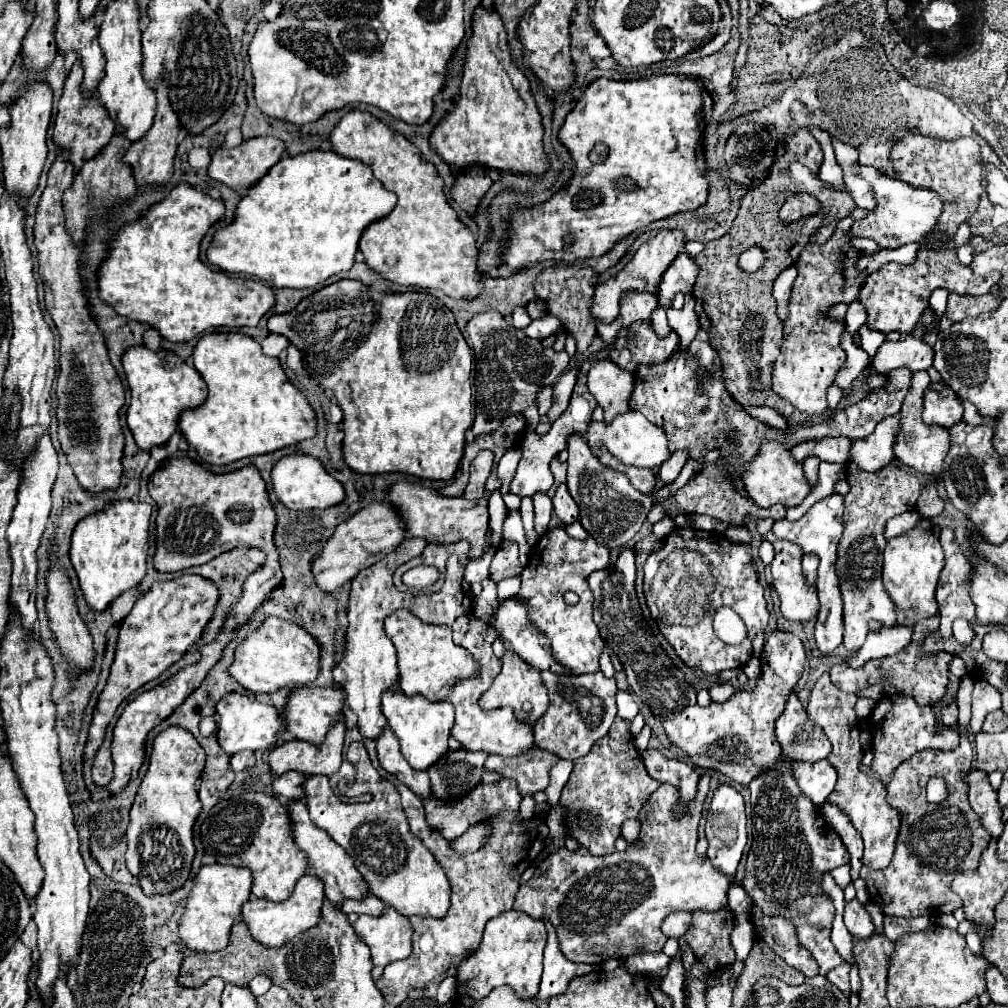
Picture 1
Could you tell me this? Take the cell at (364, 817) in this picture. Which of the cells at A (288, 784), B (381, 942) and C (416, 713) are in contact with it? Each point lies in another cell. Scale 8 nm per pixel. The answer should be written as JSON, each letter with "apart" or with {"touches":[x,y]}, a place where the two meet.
{"A":{"touches":[302,788]},"B":{"touches":[396,911]},"C":"apart"}

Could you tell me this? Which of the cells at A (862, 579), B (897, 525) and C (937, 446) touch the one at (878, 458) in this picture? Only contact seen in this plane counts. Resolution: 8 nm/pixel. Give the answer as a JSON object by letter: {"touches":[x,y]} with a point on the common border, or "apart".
{"A":{"touches":[867,470]},"B":"apart","C":{"touches":[895,436]}}

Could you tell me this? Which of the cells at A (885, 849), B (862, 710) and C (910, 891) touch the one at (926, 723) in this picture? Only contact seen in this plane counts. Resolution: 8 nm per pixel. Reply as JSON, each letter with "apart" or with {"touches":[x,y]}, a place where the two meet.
{"A":{"touches":[877,775]},"B":{"touches":[872,710]},"C":{"touches":[926,749]}}

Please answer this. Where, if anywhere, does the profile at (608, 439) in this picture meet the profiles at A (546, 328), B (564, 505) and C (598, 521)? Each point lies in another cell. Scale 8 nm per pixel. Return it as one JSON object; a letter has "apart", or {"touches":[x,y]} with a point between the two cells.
{"A":"apart","B":"apart","C":{"touches":[588,443]}}

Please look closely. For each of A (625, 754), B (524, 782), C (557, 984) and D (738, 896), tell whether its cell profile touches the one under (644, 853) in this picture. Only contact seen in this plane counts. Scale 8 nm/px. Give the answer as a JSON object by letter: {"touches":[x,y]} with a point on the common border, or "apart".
{"A":{"touches":[595,854]},"B":"apart","C":{"touches":[560,947]},"D":{"touches":[727,893]}}

